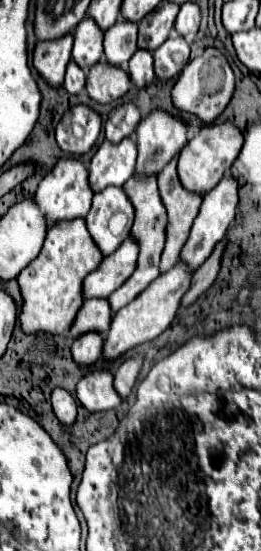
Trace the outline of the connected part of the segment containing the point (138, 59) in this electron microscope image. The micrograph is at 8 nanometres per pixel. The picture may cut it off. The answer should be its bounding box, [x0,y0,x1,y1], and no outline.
[129,50,155,86]

